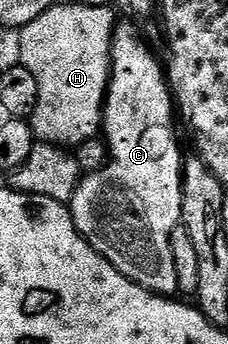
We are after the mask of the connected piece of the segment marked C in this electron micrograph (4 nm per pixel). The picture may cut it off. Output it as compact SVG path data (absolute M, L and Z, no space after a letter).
M117 21L116 29L112 32L112 73L108 79L108 93L104 96L104 117L102 119L102 134L108 143L109 160L101 170L95 170L92 174L84 174L80 180L80 187L71 200L70 209L72 219L76 225L76 231L88 241L88 243L104 257L111 266L122 276L126 276L134 284L146 288L155 294L172 296L180 289L178 284L178 268L174 268L174 248L172 247L172 234L182 222L182 196L184 195L184 164L185 155L180 155L180 142L176 139L176 122L178 114L174 109L174 99L168 85L168 75L165 67L152 55L150 47L144 43L140 30L132 22Z

